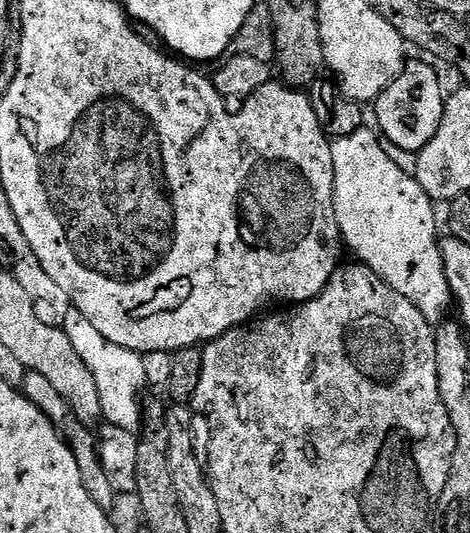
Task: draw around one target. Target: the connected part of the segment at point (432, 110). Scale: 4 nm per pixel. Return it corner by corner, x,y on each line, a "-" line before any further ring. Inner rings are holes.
408,60
398,79
380,95
379,100
373,105
375,117
379,120
378,132
388,142
391,140
397,148
404,149
405,152
411,153
410,155
418,154
419,150
425,147
425,143
433,139
441,123
445,100
443,85
435,74
436,66
426,60
423,61

